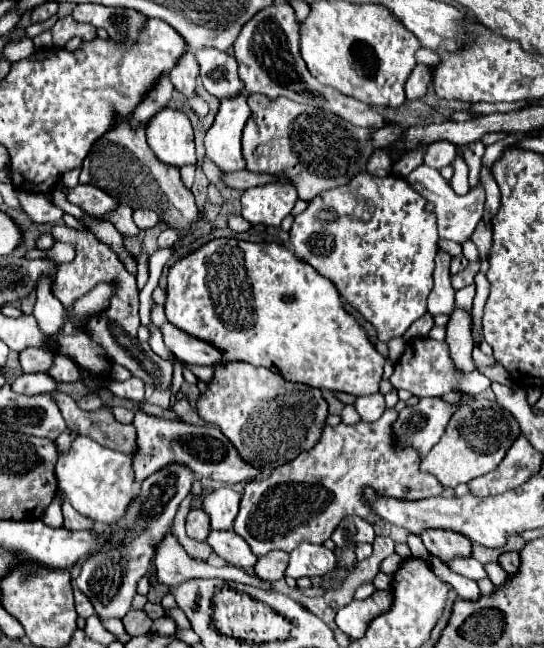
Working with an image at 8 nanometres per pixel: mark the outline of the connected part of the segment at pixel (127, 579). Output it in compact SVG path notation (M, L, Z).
M177 463L167 465L165 469L159 469L157 473L149 475L141 483L137 497L133 499L121 521L121 527L113 535L111 545L117 547L107 547L83 563L75 583L79 591L89 597L99 617L123 617L131 609L137 581L147 573L149 561L153 557L153 549L171 529L177 507L189 495L193 479L195 473L189 467Z

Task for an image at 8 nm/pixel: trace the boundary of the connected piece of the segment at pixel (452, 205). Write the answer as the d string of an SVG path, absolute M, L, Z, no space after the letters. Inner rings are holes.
M419 165L411 175L405 177L407 183L421 193L421 197L425 197L427 201L431 201L435 205L435 215L437 215L437 225L439 225L439 237L441 239L449 239L455 243L463 243L471 237L473 229L477 227L477 223L483 217L483 205L485 205L485 187L479 181L477 187L473 187L467 195L457 197L453 193L453 189L449 187L449 183L441 177L441 173L437 169L431 169L427 165Z

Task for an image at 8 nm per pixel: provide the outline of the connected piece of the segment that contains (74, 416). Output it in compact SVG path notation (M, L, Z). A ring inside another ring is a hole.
M53 391L49 395L57 401L61 413L63 413L63 419L67 421L67 427L71 431L75 431L79 435L95 437L95 441L99 445L111 447L115 451L123 451L127 455L133 455L137 451L135 427L115 421L109 407L103 407L99 411L81 411L69 395L65 395L61 391Z

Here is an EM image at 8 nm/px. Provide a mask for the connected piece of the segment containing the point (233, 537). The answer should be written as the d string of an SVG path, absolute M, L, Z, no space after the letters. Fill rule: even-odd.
M211 531L207 537L211 549L223 557L229 565L242 569L253 569L257 557L251 553L249 545L235 531Z

